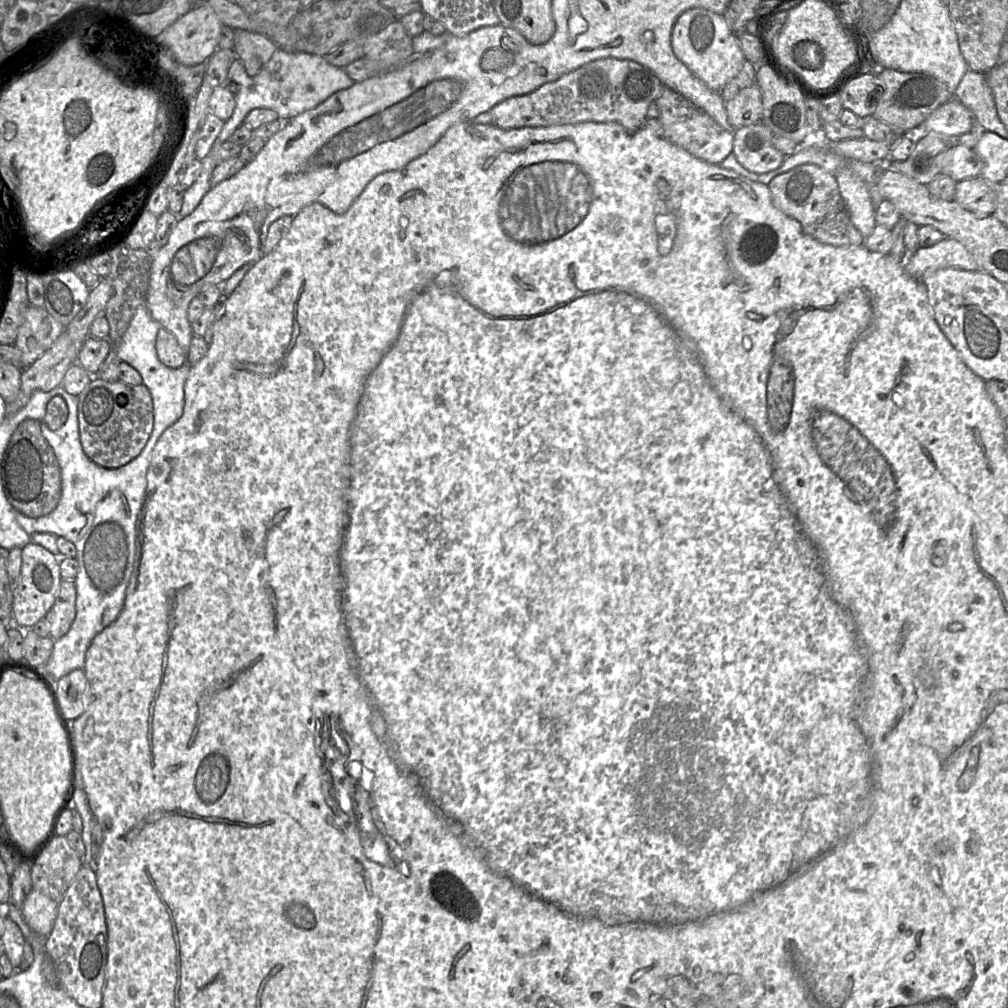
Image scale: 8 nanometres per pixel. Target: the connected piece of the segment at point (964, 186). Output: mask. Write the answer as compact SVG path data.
M980 176L958 181L953 199L977 216L989 216L996 208L996 194Z

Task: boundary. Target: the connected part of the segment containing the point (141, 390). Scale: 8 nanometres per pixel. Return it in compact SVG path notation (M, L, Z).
M92 377L79 395L78 419L85 454L98 466L116 469L138 457L146 446L154 426L153 400L144 384L130 385Z

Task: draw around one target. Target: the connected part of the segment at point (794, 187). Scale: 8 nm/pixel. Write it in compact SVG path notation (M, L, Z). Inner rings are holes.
M805 163L775 176L767 184L773 204L797 220L804 232L817 241L832 246L862 245L864 238L852 224L834 175L812 163Z

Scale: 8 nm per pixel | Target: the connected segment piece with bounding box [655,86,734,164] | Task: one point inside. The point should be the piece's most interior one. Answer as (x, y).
(686, 125)

